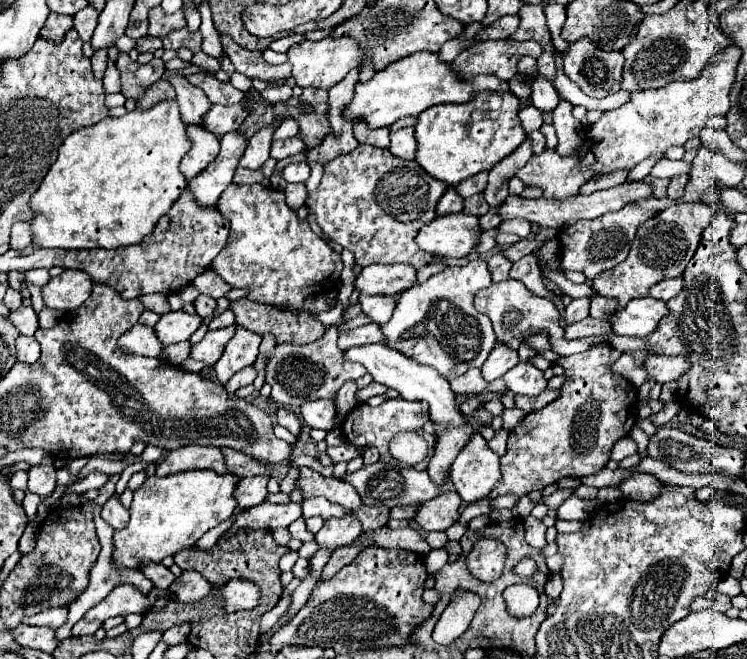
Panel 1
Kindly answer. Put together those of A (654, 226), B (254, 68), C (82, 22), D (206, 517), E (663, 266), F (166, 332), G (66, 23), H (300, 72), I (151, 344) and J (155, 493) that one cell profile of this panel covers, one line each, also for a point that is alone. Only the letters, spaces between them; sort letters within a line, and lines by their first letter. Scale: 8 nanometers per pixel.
A E
B
C
D J
F
G
H
I

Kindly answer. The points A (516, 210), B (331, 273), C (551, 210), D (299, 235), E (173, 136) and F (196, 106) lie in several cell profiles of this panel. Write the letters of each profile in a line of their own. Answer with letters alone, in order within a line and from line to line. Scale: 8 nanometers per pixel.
A C
B D
E
F

